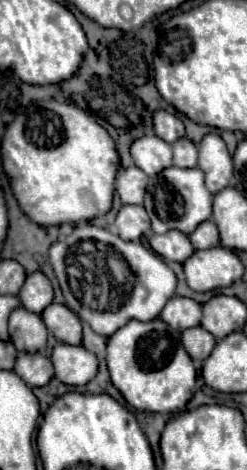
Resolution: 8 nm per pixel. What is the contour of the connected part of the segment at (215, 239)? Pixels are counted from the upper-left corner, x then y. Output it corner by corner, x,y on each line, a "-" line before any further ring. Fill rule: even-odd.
212,220
202,222
192,234
190,234
190,242
194,244
196,250
208,250
220,244
220,236
218,236
218,228

